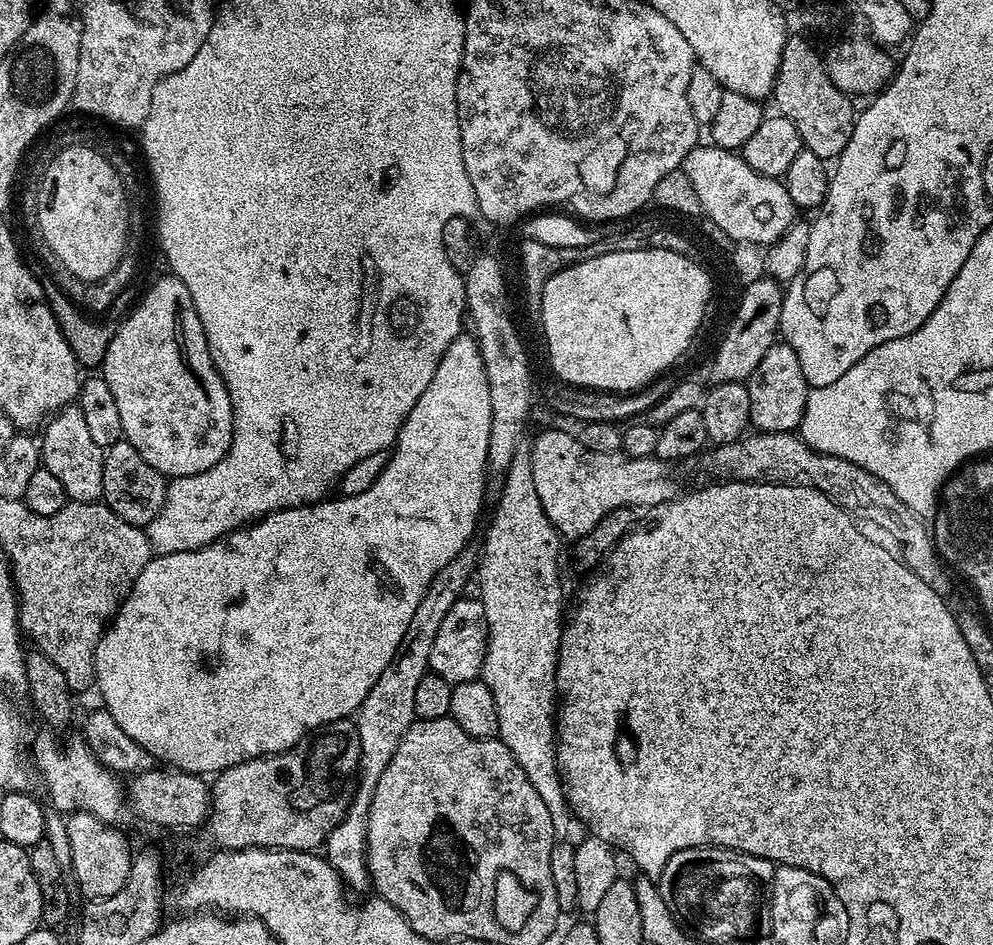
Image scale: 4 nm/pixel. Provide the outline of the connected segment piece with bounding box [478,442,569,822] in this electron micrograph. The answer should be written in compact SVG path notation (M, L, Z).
M520 443L514 460L509 466L509 470L502 477L504 489L500 492L500 501L496 504L496 513L492 516L492 525L488 528L488 537L484 540L484 553L481 551L478 556L478 578L480 576L480 593L478 599L480 605L484 607L486 622L488 623L488 650L484 653L484 667L482 669L482 681L485 686L492 689L492 697L497 708L497 730L498 738L508 747L510 754L522 766L526 778L530 778L530 786L538 790L538 798L546 802L546 810L550 810L550 818L556 822L569 810L568 799L564 797L564 785L560 779L560 768L556 764L556 758L552 755L549 747L549 726L548 726L548 695L551 695L549 680L552 678L552 667L556 665L556 657L560 650L560 633L562 631L562 619L560 615L564 612L564 588L560 585L560 564L556 559L560 556L561 537L552 523L546 518L542 510L542 502L538 498L538 489L534 486L534 470L532 469L532 454L527 443Z

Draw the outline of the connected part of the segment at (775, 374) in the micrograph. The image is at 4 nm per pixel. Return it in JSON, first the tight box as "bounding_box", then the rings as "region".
{"bounding_box":[746,342,810,432],"region":[[[777,342],[770,346],[762,362],[758,362],[758,370],[754,370],[746,383],[750,394],[751,427],[756,432],[796,432],[799,429],[810,389],[802,374],[802,362],[798,362],[798,354],[794,354],[790,345]]]}

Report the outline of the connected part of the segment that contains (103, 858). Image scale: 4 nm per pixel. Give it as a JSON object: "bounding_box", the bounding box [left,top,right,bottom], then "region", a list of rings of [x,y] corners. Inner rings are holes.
{"bounding_box":[67,812,134,902],"region":[[[73,812],[67,817],[67,821],[72,859],[70,875],[76,879],[81,894],[85,896],[83,899],[91,902],[118,894],[130,874],[134,859],[134,852],[128,849],[127,838],[119,832],[121,829],[89,812]]]}

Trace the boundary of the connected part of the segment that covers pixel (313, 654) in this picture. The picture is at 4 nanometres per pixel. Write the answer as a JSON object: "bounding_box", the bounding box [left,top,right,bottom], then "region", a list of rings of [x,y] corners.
{"bounding_box":[95,334,490,774],"region":[[[461,334],[454,338],[454,342],[450,342],[446,354],[440,358],[438,370],[434,370],[434,378],[430,378],[430,386],[422,390],[422,398],[414,402],[414,410],[410,410],[404,419],[394,451],[387,457],[382,474],[373,482],[370,490],[353,496],[340,496],[336,500],[328,498],[299,508],[269,512],[256,522],[261,524],[253,523],[247,530],[231,533],[232,544],[217,542],[207,548],[196,548],[193,552],[168,550],[153,555],[142,574],[138,574],[134,586],[128,591],[128,597],[120,603],[120,609],[105,628],[104,636],[96,647],[95,687],[100,688],[103,707],[114,718],[114,722],[118,722],[118,726],[122,726],[122,730],[126,730],[126,734],[138,742],[138,746],[173,769],[193,774],[219,774],[247,760],[285,752],[309,734],[325,726],[347,721],[362,706],[366,694],[370,694],[382,670],[390,666],[410,626],[410,618],[414,618],[414,610],[418,610],[431,580],[440,568],[469,547],[468,539],[476,532],[480,507],[484,504],[490,426],[490,386],[486,366],[480,357],[476,336]]]}

